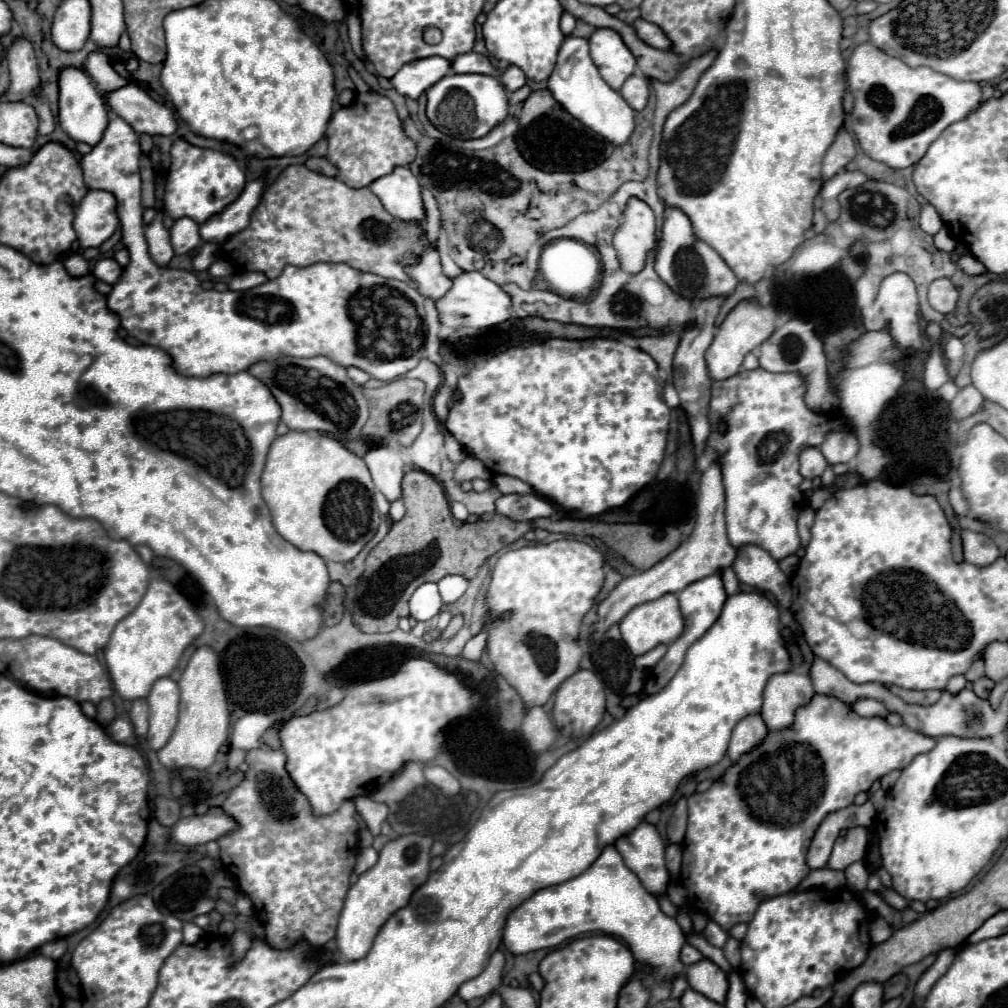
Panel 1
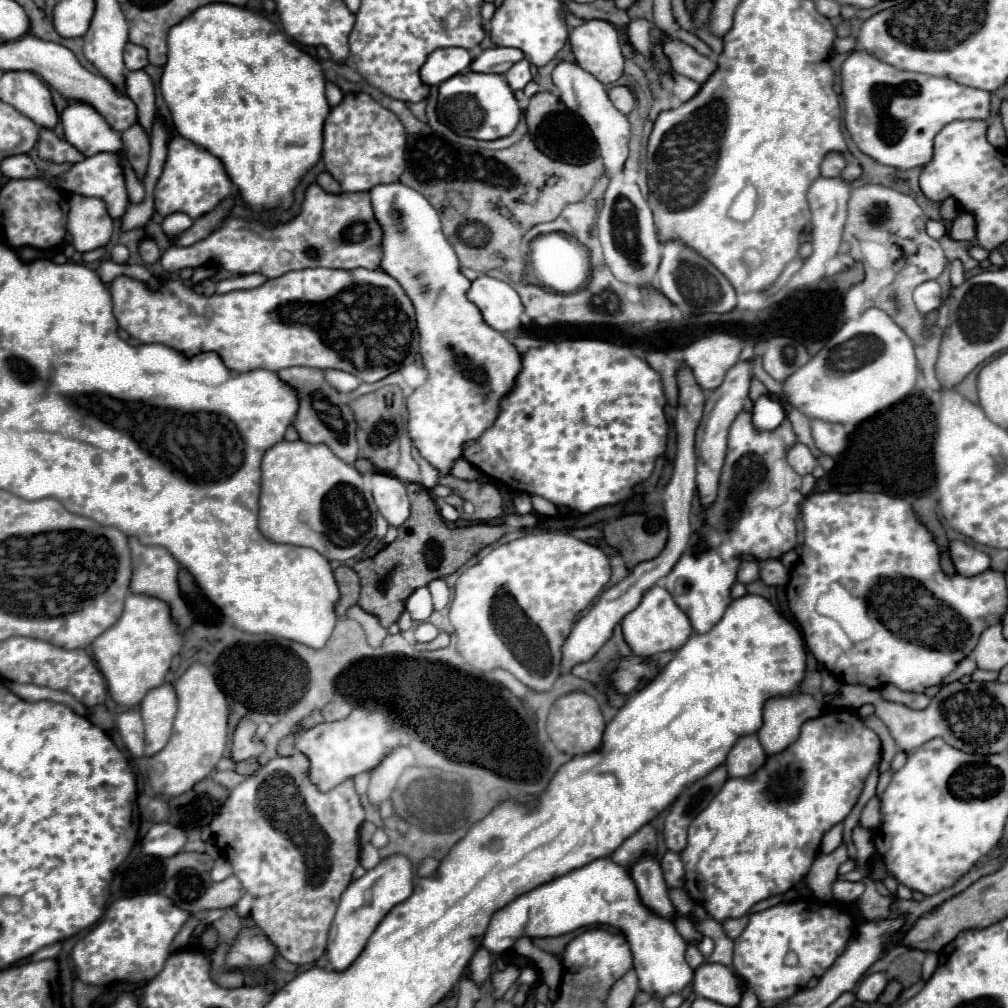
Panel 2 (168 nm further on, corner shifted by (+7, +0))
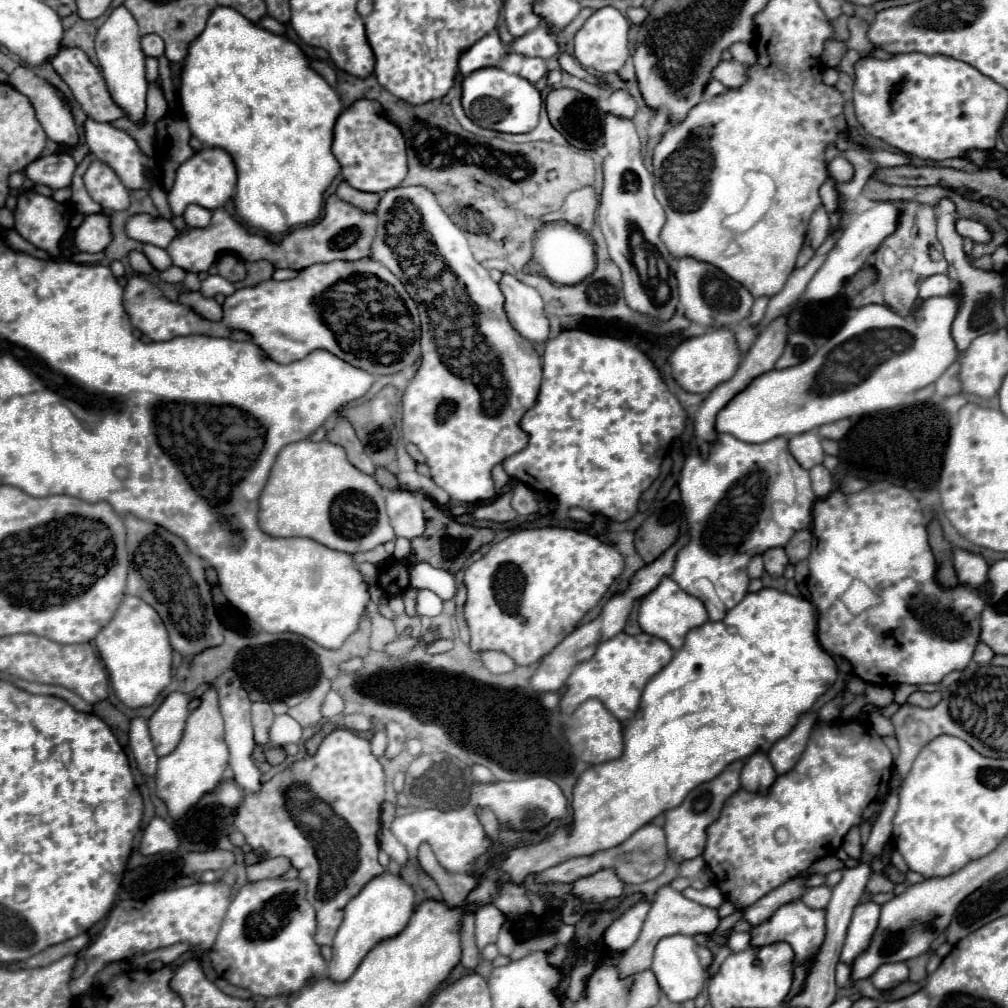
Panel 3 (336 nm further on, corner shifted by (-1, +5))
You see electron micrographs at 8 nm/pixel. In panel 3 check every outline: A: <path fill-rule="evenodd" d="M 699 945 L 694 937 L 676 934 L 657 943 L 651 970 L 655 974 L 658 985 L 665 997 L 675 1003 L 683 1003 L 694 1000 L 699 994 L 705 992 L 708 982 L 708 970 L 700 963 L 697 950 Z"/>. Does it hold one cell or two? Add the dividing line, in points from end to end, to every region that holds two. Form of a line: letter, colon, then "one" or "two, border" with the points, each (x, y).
A: one

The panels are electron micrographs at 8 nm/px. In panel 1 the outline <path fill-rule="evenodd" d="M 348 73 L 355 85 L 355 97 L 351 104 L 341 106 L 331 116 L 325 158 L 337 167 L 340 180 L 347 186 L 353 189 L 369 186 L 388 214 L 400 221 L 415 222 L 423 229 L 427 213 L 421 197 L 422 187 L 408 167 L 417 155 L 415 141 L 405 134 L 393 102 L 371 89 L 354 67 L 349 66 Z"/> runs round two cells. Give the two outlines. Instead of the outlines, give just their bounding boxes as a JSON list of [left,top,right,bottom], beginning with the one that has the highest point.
[[325,66,417,189],[368,166,427,229]]

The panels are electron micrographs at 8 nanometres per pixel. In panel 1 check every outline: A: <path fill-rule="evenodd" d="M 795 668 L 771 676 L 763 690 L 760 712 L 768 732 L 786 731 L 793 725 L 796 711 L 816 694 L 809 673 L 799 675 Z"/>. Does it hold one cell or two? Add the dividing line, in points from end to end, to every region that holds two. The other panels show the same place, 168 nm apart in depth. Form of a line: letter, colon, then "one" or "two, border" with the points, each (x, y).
A: one

